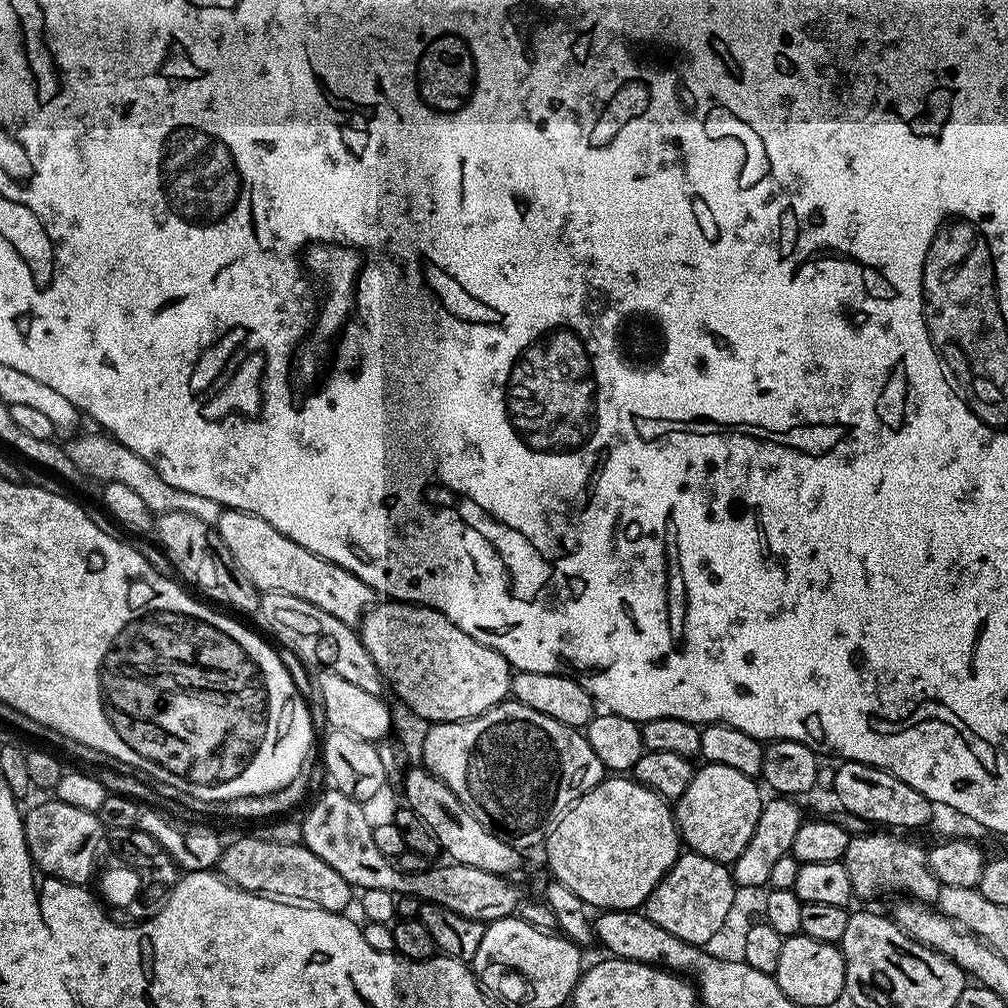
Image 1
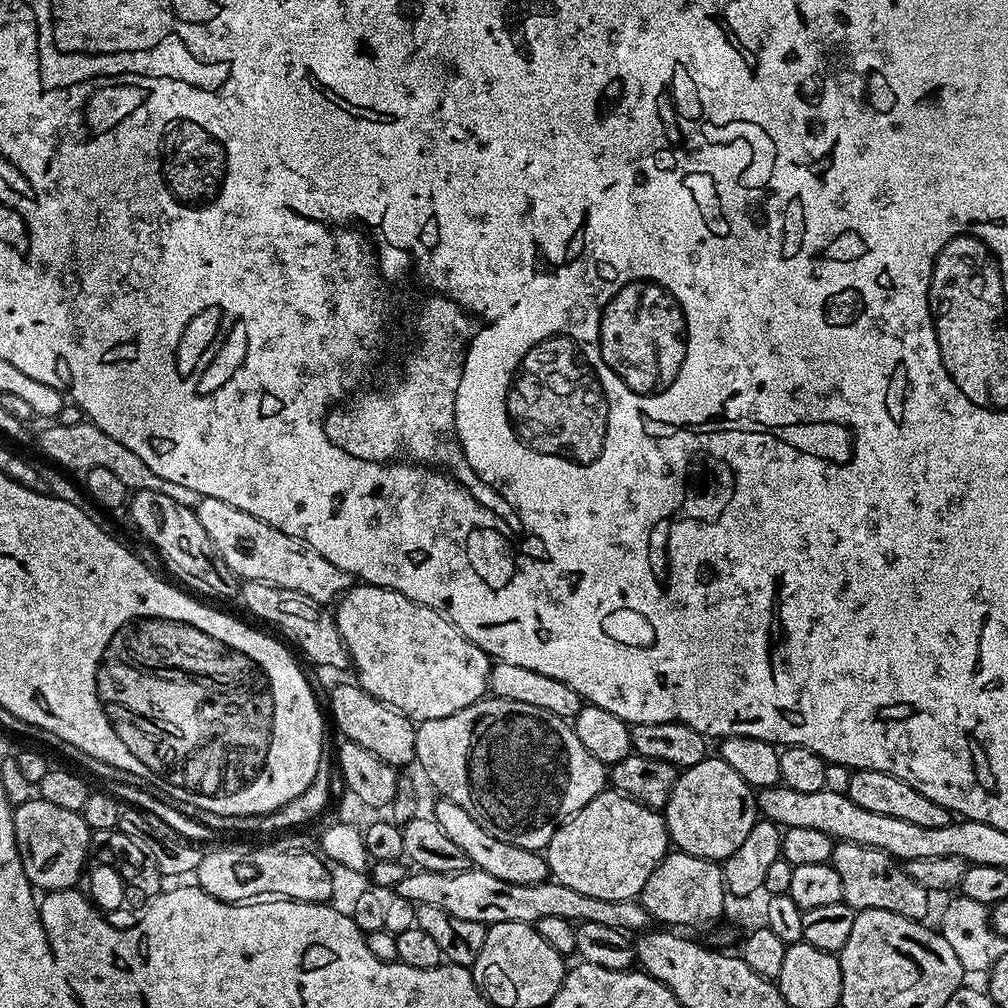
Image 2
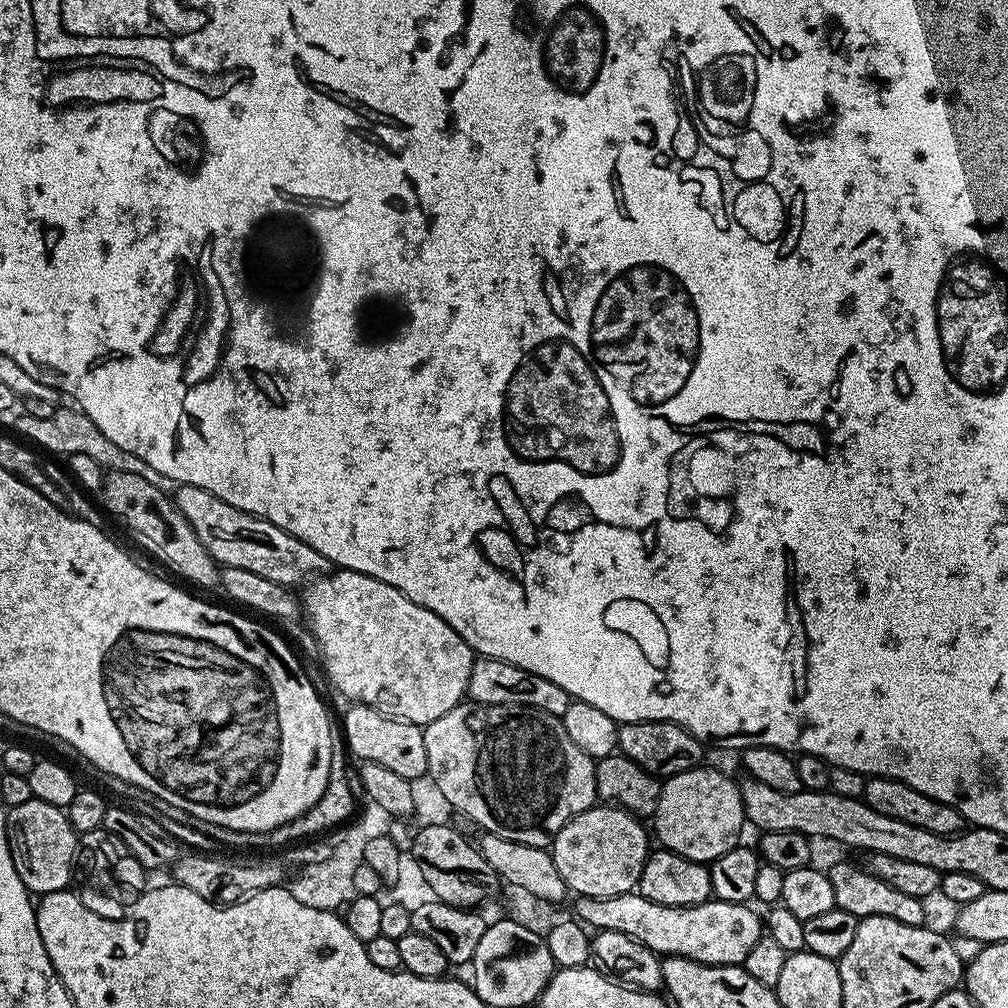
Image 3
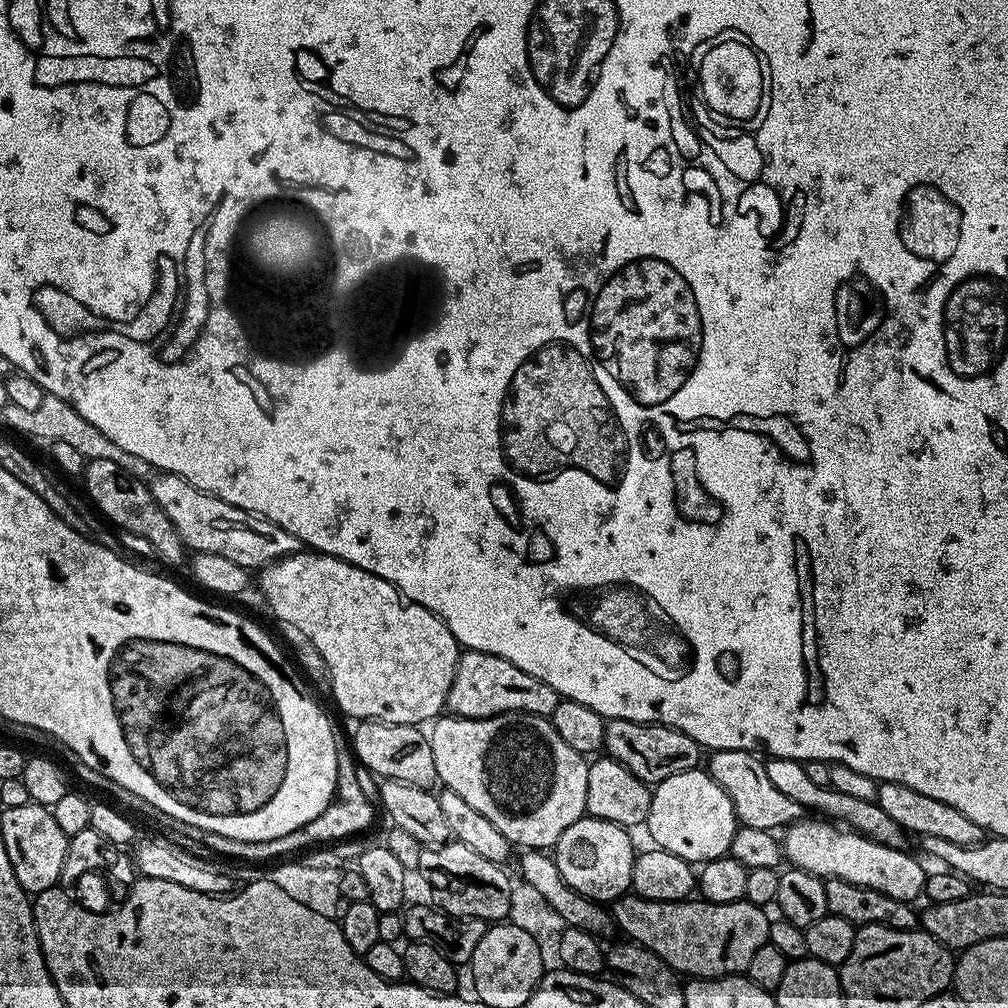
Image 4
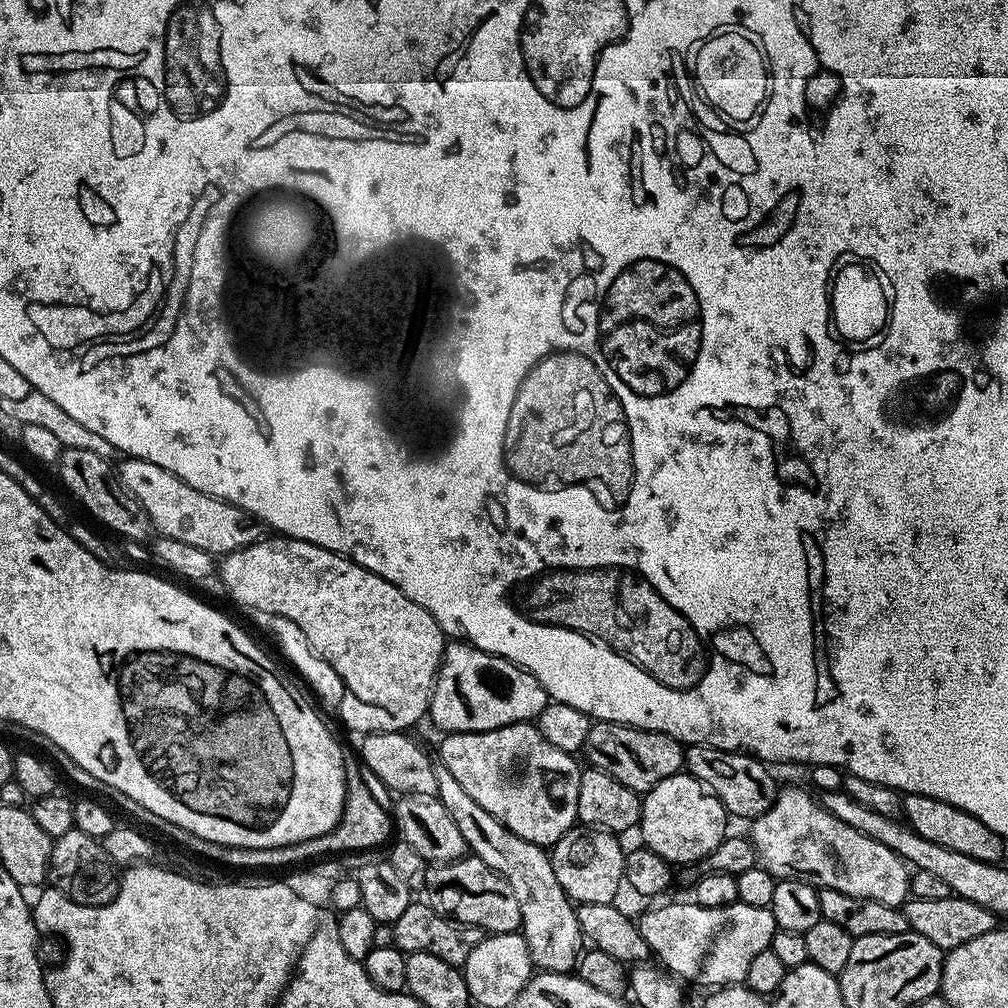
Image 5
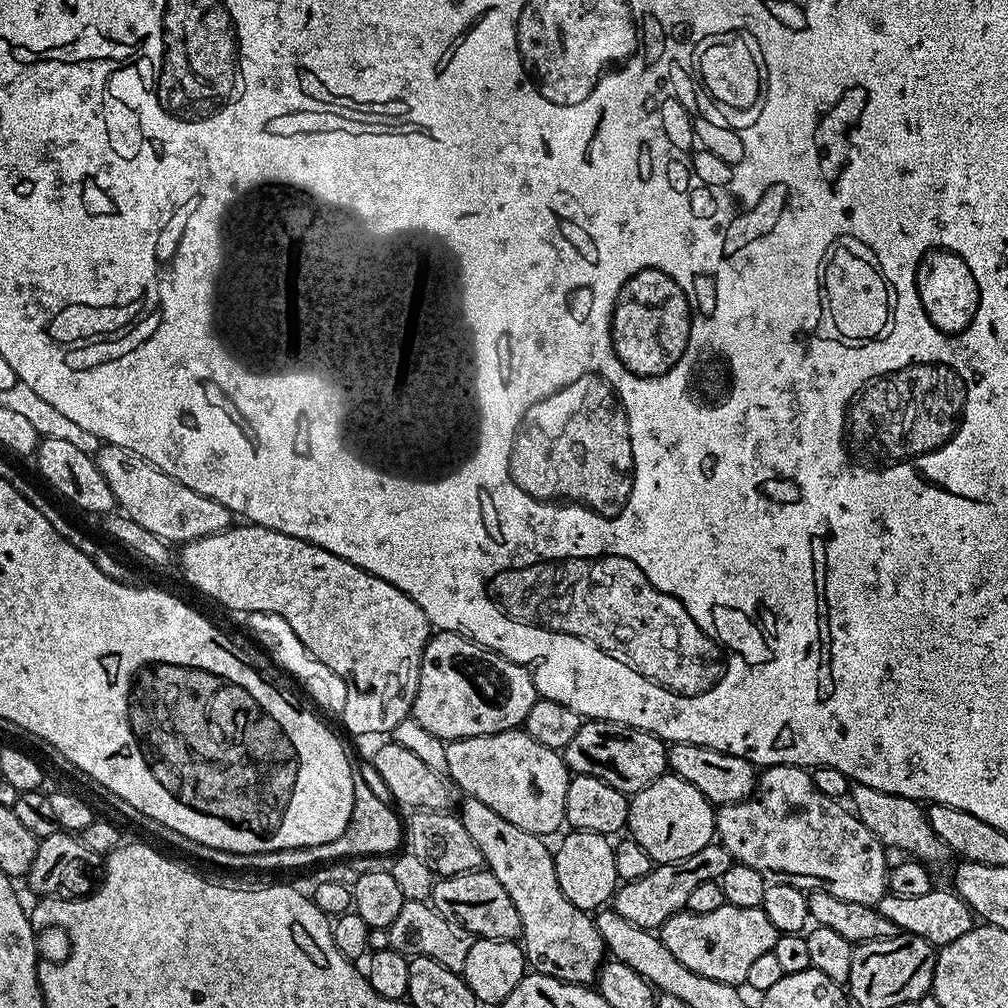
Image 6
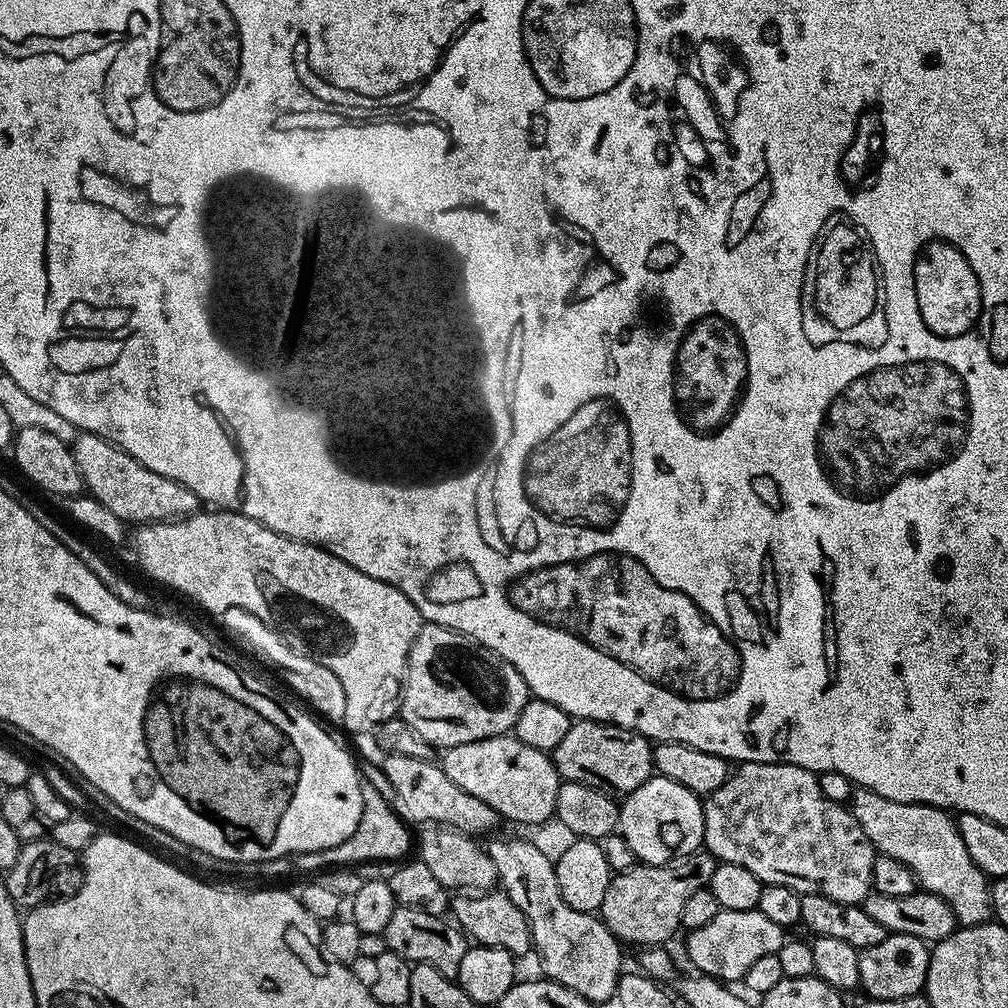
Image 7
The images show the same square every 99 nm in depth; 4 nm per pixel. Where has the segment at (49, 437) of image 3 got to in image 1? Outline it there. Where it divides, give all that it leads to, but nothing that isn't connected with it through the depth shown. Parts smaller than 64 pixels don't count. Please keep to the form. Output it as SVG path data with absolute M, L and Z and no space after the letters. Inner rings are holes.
M77 434L66 444L68 456L80 471L81 477L89 476L92 480L100 480L101 485L122 482L122 486L130 486L130 490L134 490L134 494L138 494L138 498L142 498L142 502L146 502L146 506L154 514L162 512L194 514L194 518L202 518L202 522L215 525L222 511L222 506L218 502L210 498L201 498L198 494L186 494L186 490L178 490L178 486L170 486L170 482L166 482L166 478L162 478L162 474L158 474L158 470L154 470L154 466L150 466L146 458L134 454L134 450L130 450L111 435L84 435Z

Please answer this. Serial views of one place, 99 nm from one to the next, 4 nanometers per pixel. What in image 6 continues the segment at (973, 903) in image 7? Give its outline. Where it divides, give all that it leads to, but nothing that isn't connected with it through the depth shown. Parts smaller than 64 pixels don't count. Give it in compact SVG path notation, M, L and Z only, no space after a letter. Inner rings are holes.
M857 783L851 785L851 800L851 807L857 818L880 839L885 849L897 848L904 852L900 854L907 854L921 862L933 862L932 860L940 860L946 856L944 844L930 826L927 811L917 801L902 798L898 794L886 794L882 790L874 790L874 786Z

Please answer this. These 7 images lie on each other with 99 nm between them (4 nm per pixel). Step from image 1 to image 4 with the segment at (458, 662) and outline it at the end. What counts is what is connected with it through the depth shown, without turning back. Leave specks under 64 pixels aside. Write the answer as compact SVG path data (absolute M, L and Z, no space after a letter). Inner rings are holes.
M301 550L292 556L284 556L281 560L276 560L273 564L268 564L265 568L259 569L258 576L260 576L260 592L264 595L269 610L282 623L289 624L296 632L301 632L316 647L317 654L324 659L324 664L328 667L328 680L332 683L332 696L336 699L337 706L346 715L353 716L353 721L381 720L387 724L415 724L420 726L423 725L423 720L428 720L427 722L435 721L445 711L450 686L454 682L454 674L460 661L462 646L454 638L452 631L433 612L413 604L411 600L405 600L399 590L390 582L386 582L377 576L371 576L369 572L354 566L350 562L327 556L325 552Z

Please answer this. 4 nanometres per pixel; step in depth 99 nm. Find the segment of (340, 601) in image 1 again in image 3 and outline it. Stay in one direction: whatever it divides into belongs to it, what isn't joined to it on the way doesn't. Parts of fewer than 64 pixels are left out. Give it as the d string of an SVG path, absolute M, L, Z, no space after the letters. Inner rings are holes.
M179 485L175 489L174 499L178 510L182 510L182 518L186 518L190 526L194 526L198 542L206 546L208 553L216 559L217 565L251 570L253 574L262 574L262 578L270 578L270 582L285 586L303 585L309 578L329 571L328 559L318 554L314 546L306 546L306 542L286 534L286 530L263 520L261 516L252 516L238 510L198 486Z

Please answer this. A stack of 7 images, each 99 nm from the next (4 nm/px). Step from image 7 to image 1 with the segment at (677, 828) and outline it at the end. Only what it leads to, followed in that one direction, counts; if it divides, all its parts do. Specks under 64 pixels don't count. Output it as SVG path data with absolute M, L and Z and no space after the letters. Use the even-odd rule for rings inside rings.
M705 763L703 767L693 771L686 794L675 801L676 826L680 830L681 841L691 851L716 860L719 864L731 865L738 854L746 850L746 842L750 842L750 834L754 834L754 826L758 826L761 785L751 776L730 770L730 766Z

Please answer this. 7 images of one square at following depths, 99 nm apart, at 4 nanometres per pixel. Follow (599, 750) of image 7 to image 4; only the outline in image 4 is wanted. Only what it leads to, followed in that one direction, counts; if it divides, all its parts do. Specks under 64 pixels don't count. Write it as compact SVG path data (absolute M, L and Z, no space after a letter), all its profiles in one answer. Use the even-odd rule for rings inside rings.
M608 720L604 726L603 751L622 766L626 766L626 770L630 770L630 774L645 780L649 786L660 784L674 774L682 774L691 768L700 768L702 764L700 744L694 742L694 738L690 738L684 732L679 732L677 728L668 728L664 724L639 724L633 720Z

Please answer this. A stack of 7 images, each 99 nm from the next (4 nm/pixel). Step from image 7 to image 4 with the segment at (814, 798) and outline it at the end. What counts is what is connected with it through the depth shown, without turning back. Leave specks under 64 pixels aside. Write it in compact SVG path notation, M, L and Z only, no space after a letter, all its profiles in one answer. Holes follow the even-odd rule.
M801 818L783 829L784 859L791 867L830 880L842 878L842 882L854 882L854 886L866 886L899 900L916 902L924 896L928 872L903 847L879 844L822 818L808 819Z

